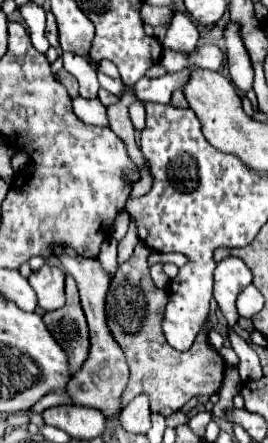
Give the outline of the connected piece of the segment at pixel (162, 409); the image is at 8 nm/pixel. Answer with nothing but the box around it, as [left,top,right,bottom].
[106,246,224,416]

